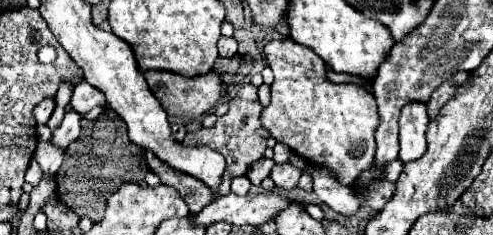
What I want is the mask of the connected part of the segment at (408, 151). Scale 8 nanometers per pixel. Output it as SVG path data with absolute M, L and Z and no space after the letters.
M409 102L403 106L401 118L399 118L399 142L401 142L399 160L411 162L425 154L427 126L429 126L429 116L427 116L425 104Z

